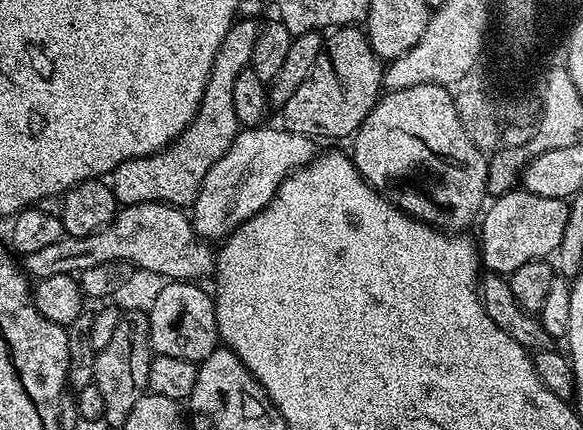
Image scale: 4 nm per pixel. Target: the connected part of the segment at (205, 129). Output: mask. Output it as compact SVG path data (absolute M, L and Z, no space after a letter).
M239 18L229 32L225 32L225 40L221 48L217 48L195 119L185 128L185 132L181 132L181 136L172 140L164 150L122 162L111 171L109 185L115 193L116 203L132 206L142 202L167 202L180 208L190 207L194 203L209 168L213 168L213 164L229 152L229 144L233 144L241 129L233 108L233 84L237 84L237 76L251 65L260 27L254 18Z

